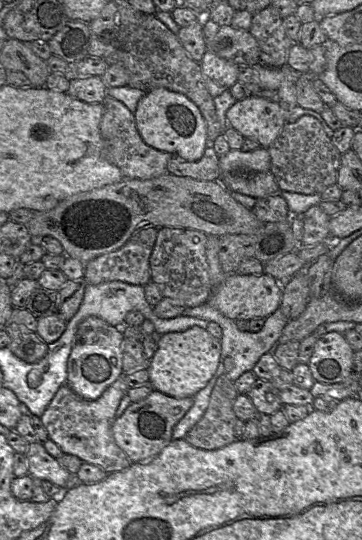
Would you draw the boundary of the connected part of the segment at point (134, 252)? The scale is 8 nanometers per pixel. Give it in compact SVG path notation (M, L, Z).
M159 229L135 231L121 248L85 263L86 283L97 285L122 281L133 285L146 285L151 281L150 256Z

